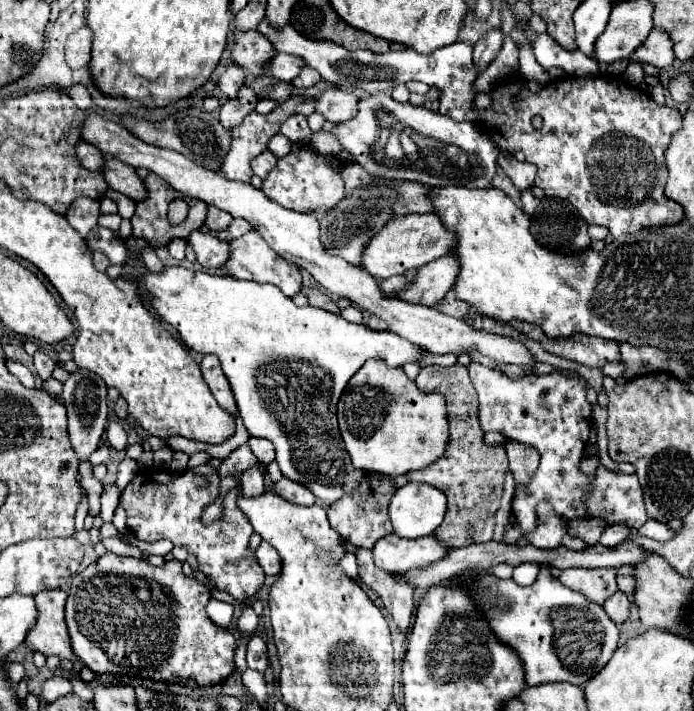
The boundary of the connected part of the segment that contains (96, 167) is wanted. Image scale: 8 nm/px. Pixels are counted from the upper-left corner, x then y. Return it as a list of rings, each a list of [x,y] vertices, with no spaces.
[[[77,141],[75,145],[75,155],[79,159],[79,163],[91,171],[101,171],[103,169],[103,153],[95,147],[89,145],[87,141]]]

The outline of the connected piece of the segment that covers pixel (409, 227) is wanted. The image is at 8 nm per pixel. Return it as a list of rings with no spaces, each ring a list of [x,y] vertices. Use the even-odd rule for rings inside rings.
[[[435,213],[429,215],[405,215],[391,217],[365,245],[363,249],[363,269],[367,269],[375,279],[387,279],[393,275],[403,275],[409,269],[419,269],[429,261],[439,259],[449,251],[449,233],[441,229]]]

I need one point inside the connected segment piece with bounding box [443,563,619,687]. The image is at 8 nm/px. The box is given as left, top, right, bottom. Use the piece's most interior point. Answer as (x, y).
(559, 636)

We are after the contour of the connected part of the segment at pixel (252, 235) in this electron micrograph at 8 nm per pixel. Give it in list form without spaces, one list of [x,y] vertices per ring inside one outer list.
[[[249,231],[243,237],[233,239],[229,245],[231,245],[231,255],[229,255],[229,261],[225,263],[227,275],[231,275],[235,279],[257,281],[257,283],[273,283],[287,297],[293,297],[301,291],[301,271],[299,271],[299,267],[293,265],[293,263],[287,263],[283,257],[277,257],[277,253],[273,253],[273,249],[269,249],[269,245],[265,245],[263,237],[257,231]]]

